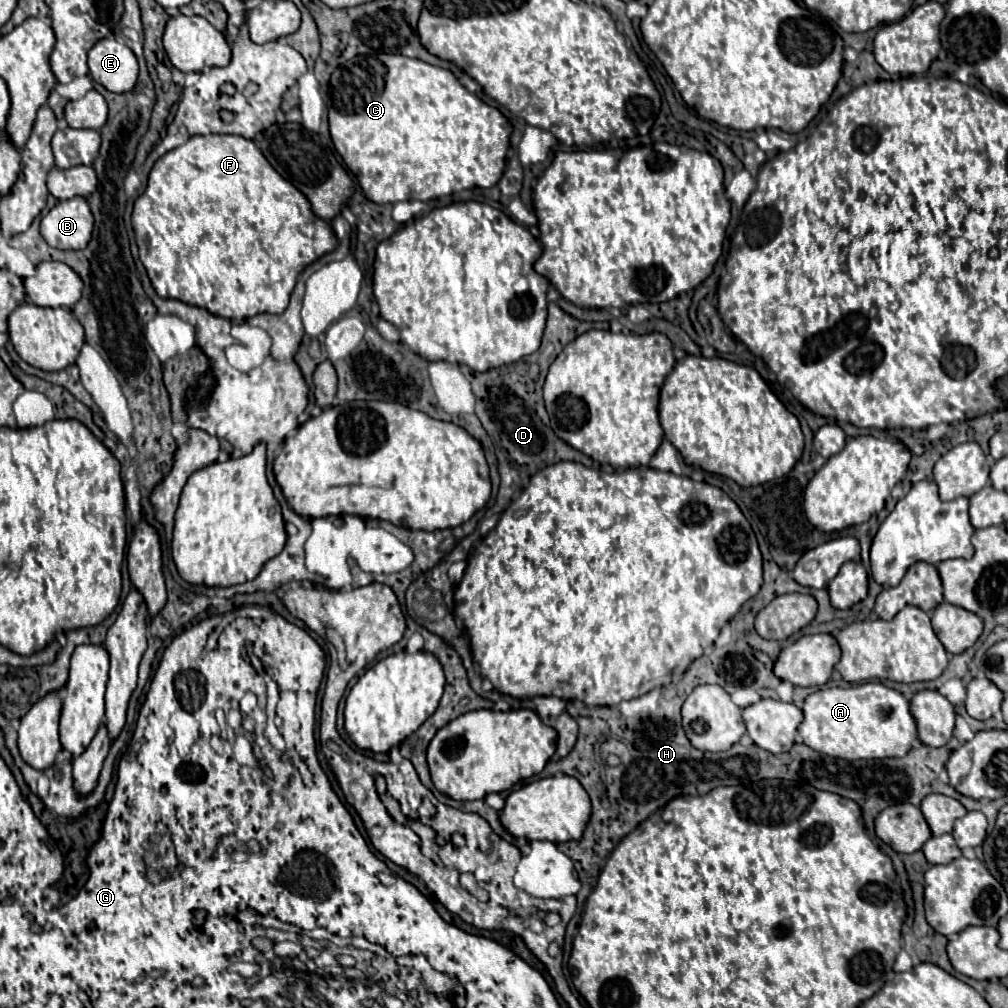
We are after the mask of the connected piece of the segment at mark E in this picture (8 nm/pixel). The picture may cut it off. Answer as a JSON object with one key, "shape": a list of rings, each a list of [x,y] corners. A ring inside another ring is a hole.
{"shape":[[[115,38],[99,40],[89,52],[89,76],[109,92],[123,94],[135,88],[139,74],[135,54]]]}

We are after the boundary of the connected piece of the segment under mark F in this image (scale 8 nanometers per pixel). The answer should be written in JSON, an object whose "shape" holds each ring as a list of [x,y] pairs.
{"shape":[[[227,134],[193,136],[183,146],[161,156],[149,174],[147,190],[135,200],[131,222],[133,222],[133,230],[135,230],[135,240],[139,246],[139,258],[149,274],[149,280],[151,280],[155,292],[159,292],[159,296],[171,296],[171,298],[183,300],[187,304],[207,308],[211,314],[229,318],[229,320],[245,320],[245,318],[251,318],[255,314],[265,314],[265,312],[283,314],[289,304],[289,296],[295,288],[297,276],[303,272],[303,268],[309,266],[311,262],[315,262],[319,256],[333,252],[337,246],[337,238],[335,238],[335,232],[331,230],[331,226],[313,214],[309,200],[293,184],[289,184],[283,176],[279,176],[275,172],[275,168],[267,162],[267,158],[261,154],[261,150],[243,136],[227,136]]]}

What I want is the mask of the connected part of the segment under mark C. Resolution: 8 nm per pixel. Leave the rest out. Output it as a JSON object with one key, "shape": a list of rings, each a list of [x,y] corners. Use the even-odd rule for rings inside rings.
{"shape":[[[371,54],[371,56],[355,56],[353,60],[345,62],[343,66],[339,66],[333,74],[331,74],[331,82],[329,82],[329,94],[331,94],[331,108],[329,108],[329,130],[331,130],[331,138],[335,144],[335,150],[341,154],[345,166],[349,168],[349,172],[357,178],[357,182],[361,184],[365,196],[377,204],[395,204],[401,200],[431,200],[431,198],[441,198],[459,190],[467,190],[467,188],[491,188],[499,182],[503,166],[505,166],[505,154],[509,148],[509,136],[511,136],[511,124],[509,120],[493,106],[485,104],[479,96],[471,94],[465,86],[461,86],[461,82],[453,76],[451,70],[439,68],[439,66],[431,66],[423,60],[415,60],[415,58],[407,58],[401,54]]]}

